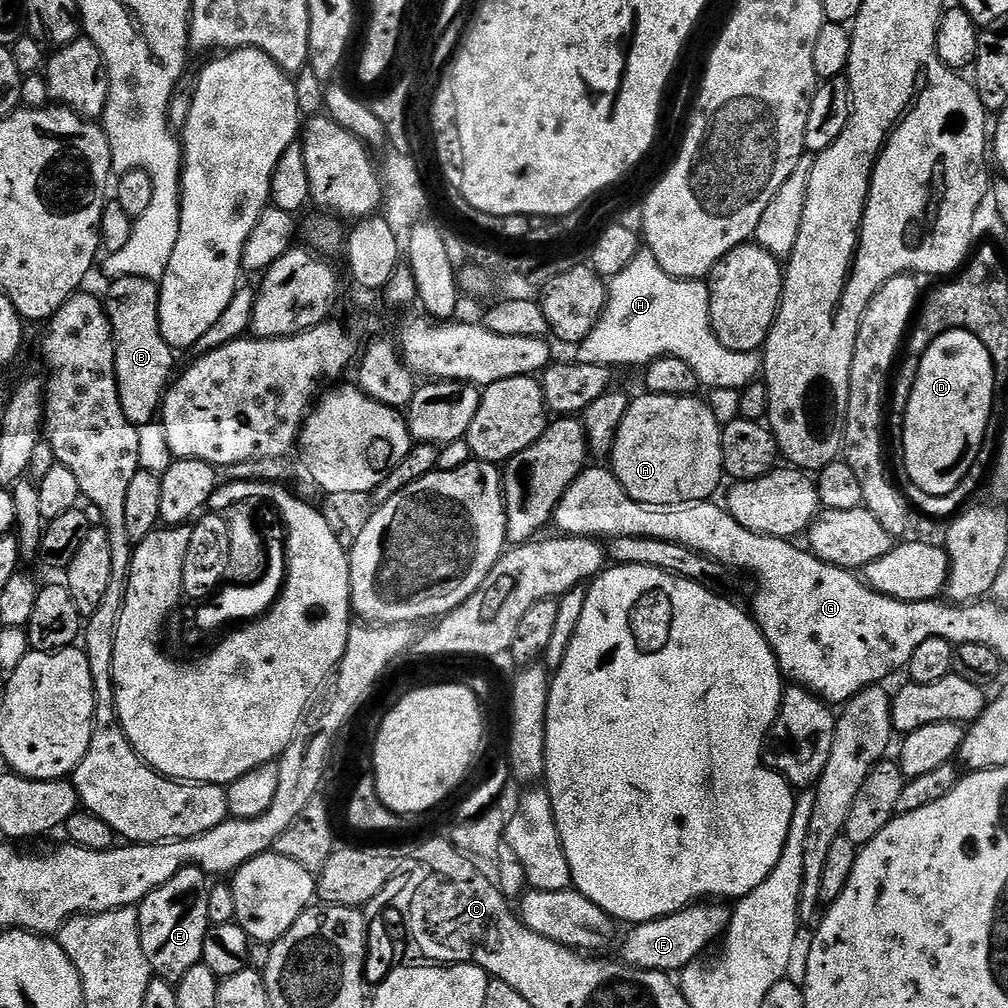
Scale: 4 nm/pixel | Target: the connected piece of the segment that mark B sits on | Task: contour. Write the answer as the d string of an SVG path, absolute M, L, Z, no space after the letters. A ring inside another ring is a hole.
M127 276L111 281L107 285L108 296L106 295L106 307L108 310L108 320L112 324L112 336L116 339L116 381L120 391L120 401L122 402L122 414L132 424L151 424L157 419L164 403L164 393L170 387L174 371L172 367L176 364L177 353L162 338L160 329L160 286L155 280L138 278L137 276Z

